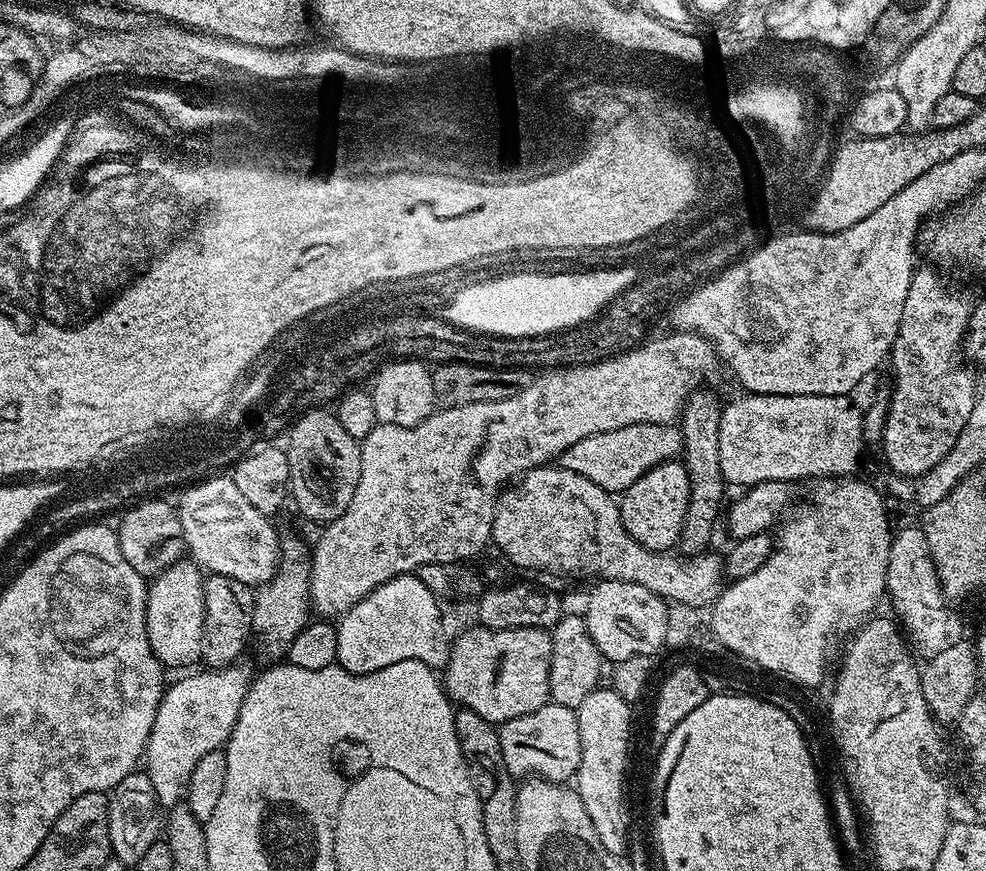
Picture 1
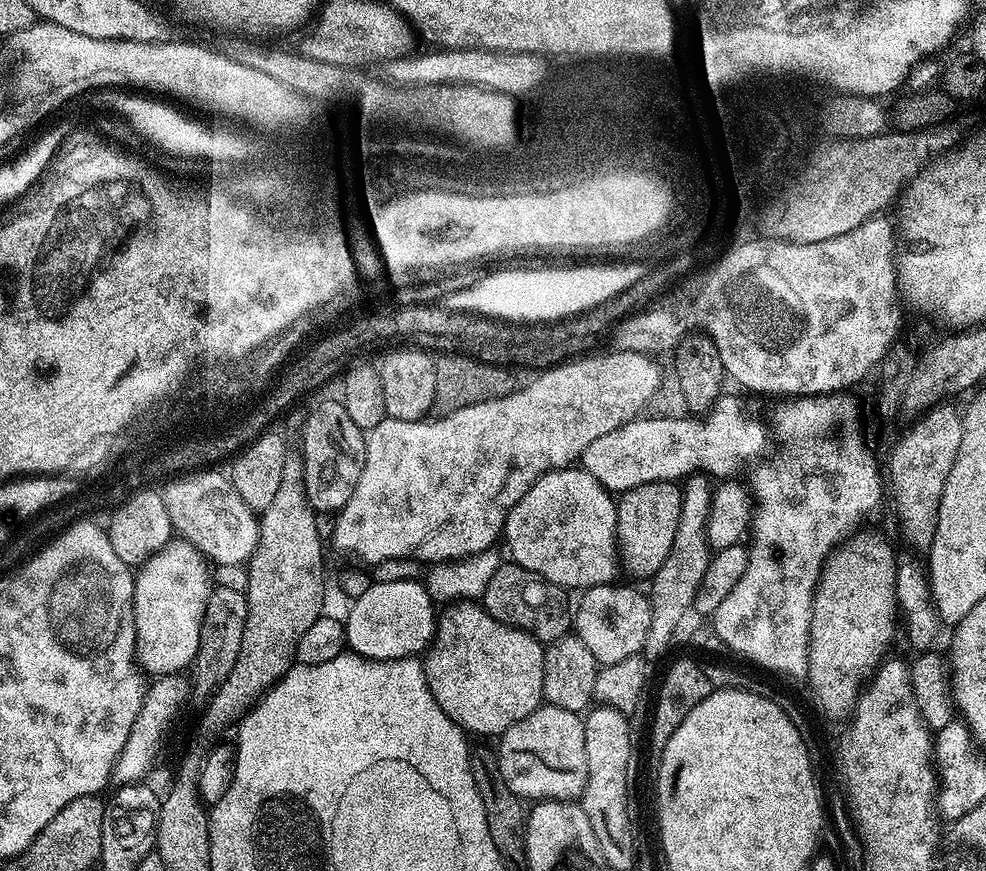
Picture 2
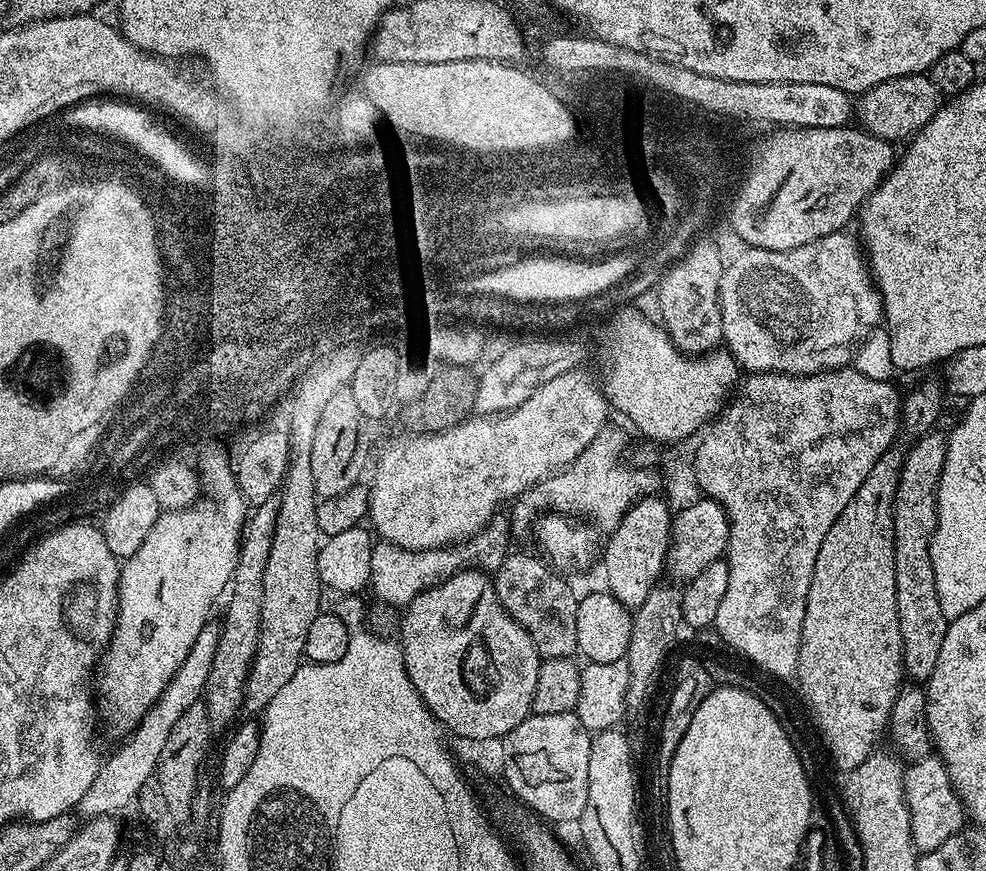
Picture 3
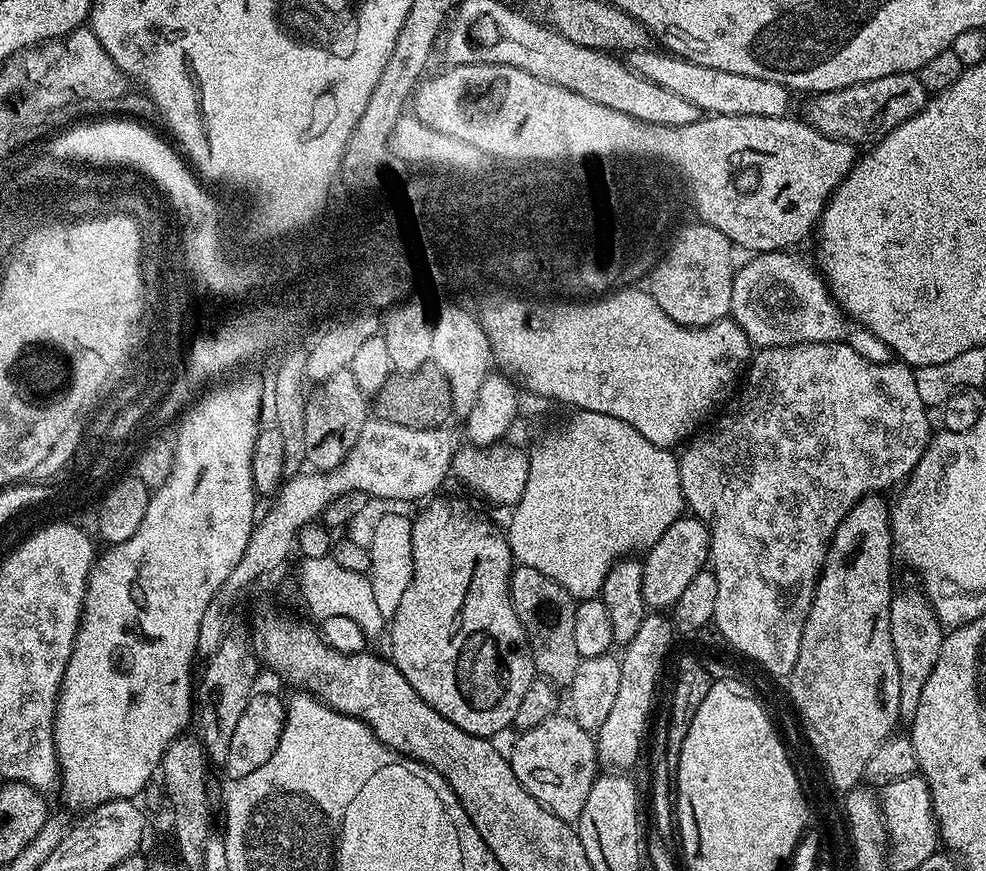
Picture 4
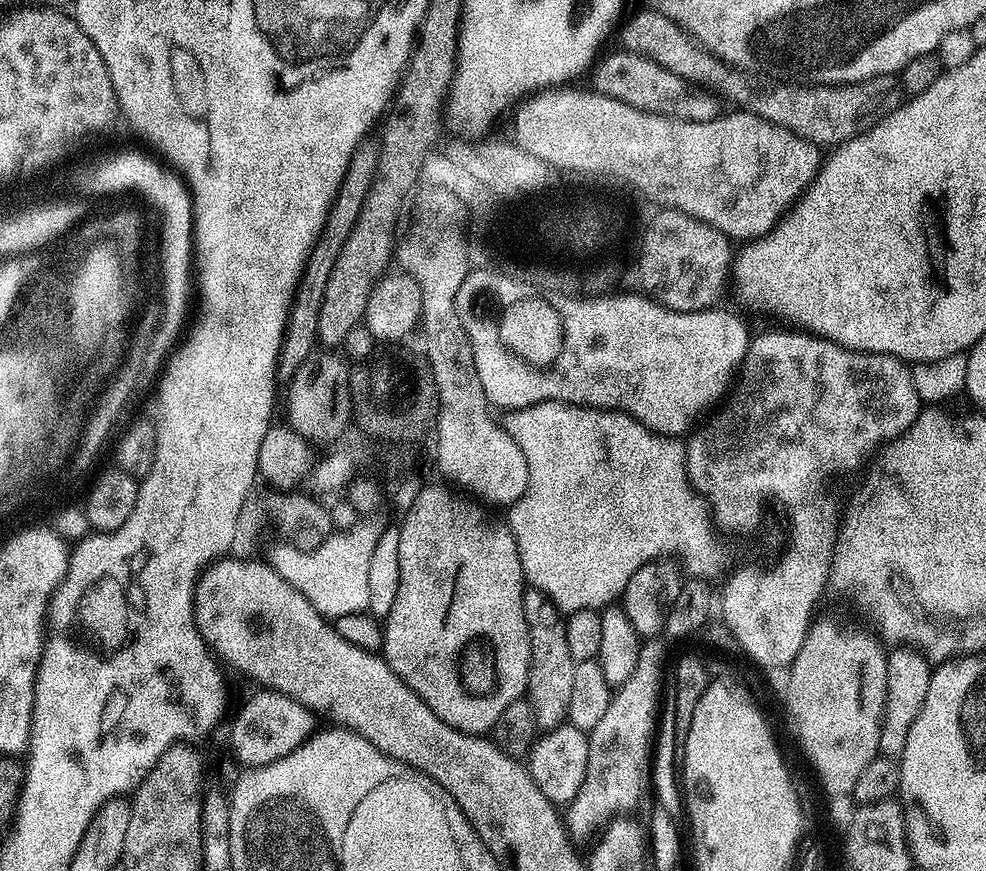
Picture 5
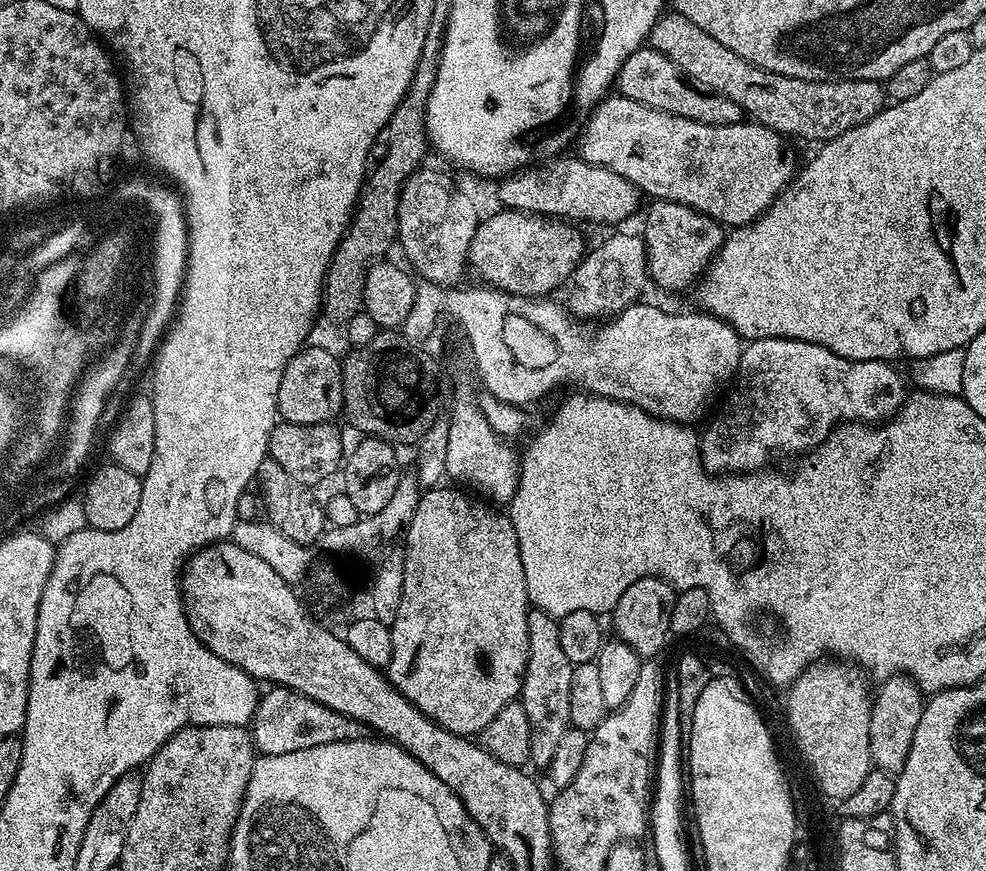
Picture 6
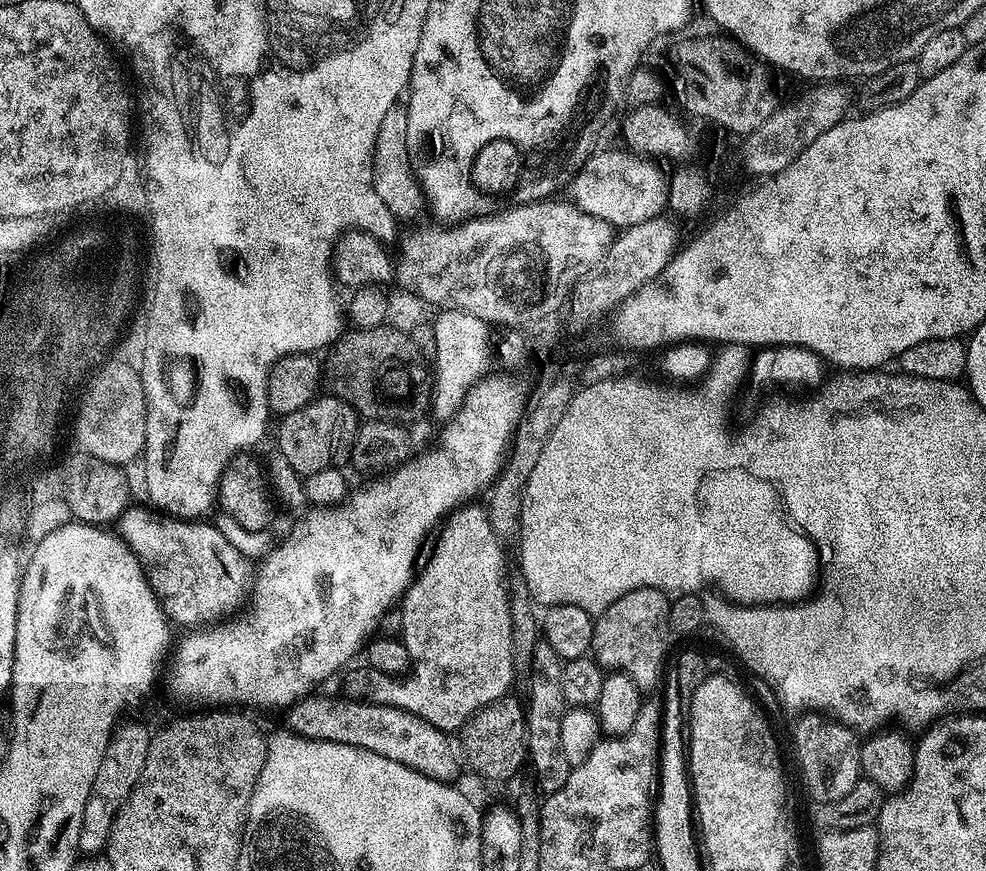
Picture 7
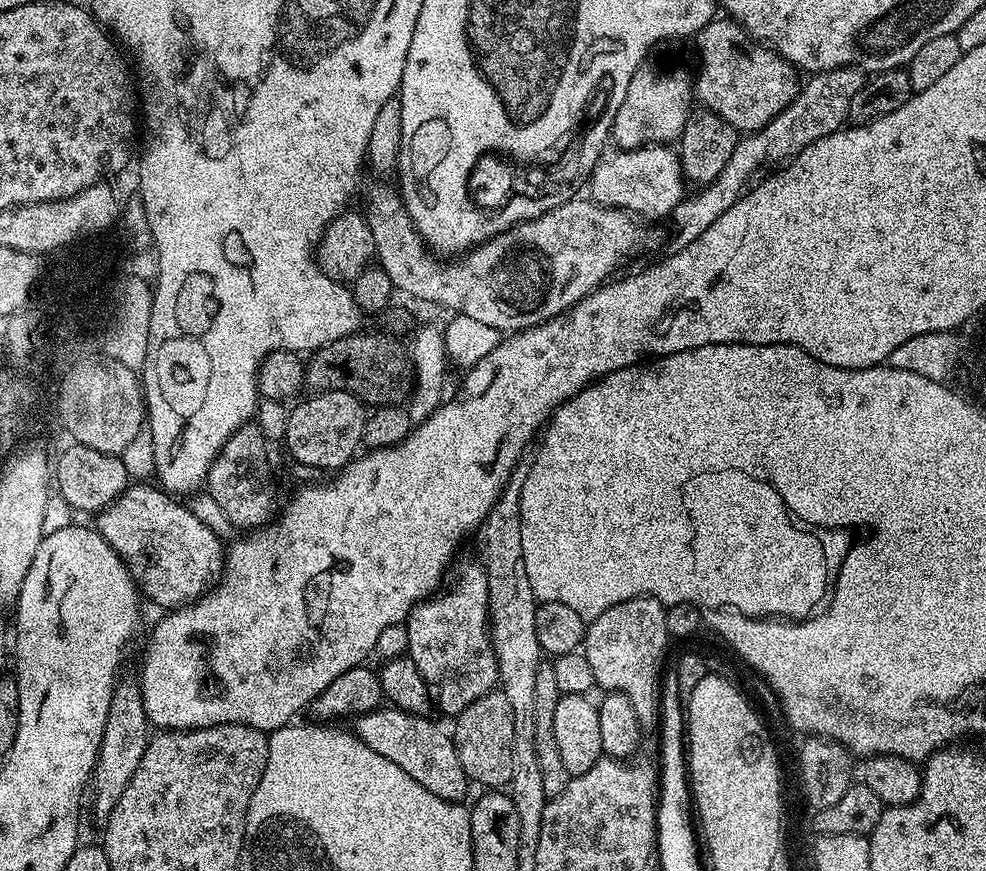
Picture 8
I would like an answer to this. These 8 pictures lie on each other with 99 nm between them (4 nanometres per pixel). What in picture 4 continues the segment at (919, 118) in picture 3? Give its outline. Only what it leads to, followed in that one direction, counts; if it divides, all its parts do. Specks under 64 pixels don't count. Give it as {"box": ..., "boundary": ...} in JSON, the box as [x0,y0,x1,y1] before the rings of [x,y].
{"box":[802,72,930,146],"boundary":[[[899,72],[886,74],[882,78],[870,78],[870,82],[815,93],[802,116],[811,128],[817,128],[830,138],[847,140],[857,146],[871,145],[902,126],[902,122],[914,118],[914,114],[928,105],[929,99],[930,93],[922,86],[917,73]]]}

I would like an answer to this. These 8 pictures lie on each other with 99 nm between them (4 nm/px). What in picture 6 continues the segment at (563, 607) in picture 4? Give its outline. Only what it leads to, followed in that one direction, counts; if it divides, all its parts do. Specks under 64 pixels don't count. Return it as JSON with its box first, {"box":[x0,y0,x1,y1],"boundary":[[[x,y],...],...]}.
{"box":[518,607,574,770],"boundary":[[[529,607],[526,618],[528,631],[528,661],[524,671],[524,681],[520,687],[518,703],[526,710],[530,718],[530,754],[531,767],[546,770],[554,758],[558,741],[570,727],[570,678],[574,665],[562,651],[562,641],[558,630],[557,617],[543,612],[541,608]]]}

